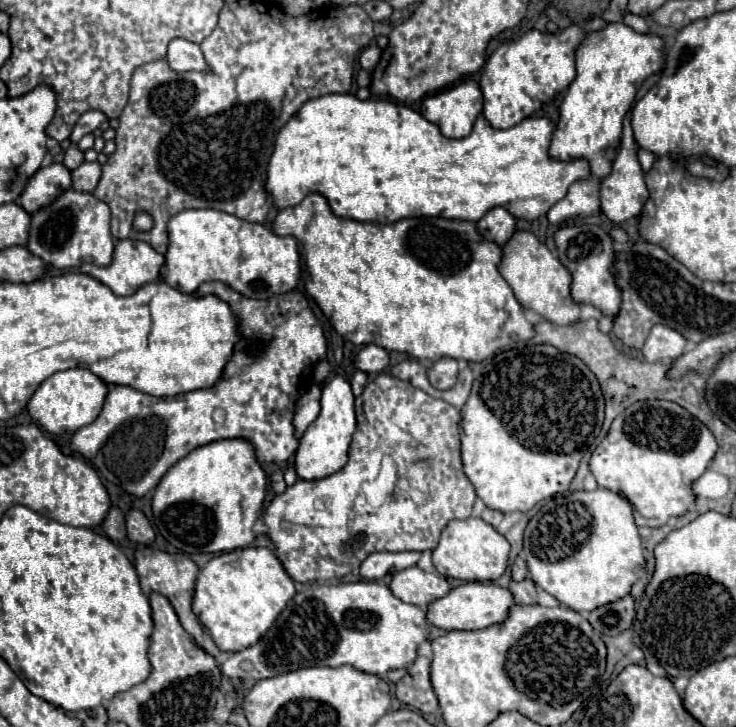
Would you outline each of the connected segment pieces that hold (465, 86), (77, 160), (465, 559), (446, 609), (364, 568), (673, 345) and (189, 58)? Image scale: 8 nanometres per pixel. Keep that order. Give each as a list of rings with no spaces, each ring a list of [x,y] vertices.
[[[473,79],[437,91],[429,95],[421,105],[421,115],[427,121],[435,123],[439,131],[449,139],[467,137],[481,111],[481,89]]]
[[[71,145],[71,147],[65,151],[63,165],[65,165],[69,171],[73,171],[73,169],[77,169],[81,163],[83,163],[83,153],[77,149],[77,145]]]
[[[481,517],[453,519],[441,531],[439,545],[433,551],[433,563],[443,577],[461,581],[497,581],[509,563],[509,541]]]
[[[463,583],[459,587],[453,587],[449,595],[433,601],[427,607],[427,615],[429,615],[431,625],[441,627],[445,631],[453,631],[453,629],[487,629],[491,625],[503,623],[513,605],[515,605],[513,593],[505,587],[499,587],[495,583]]]
[[[381,551],[381,553],[371,553],[359,567],[359,575],[361,579],[367,581],[375,581],[385,577],[387,573],[395,573],[395,571],[403,571],[407,567],[413,567],[417,563],[421,553],[389,553],[389,551]]]
[[[655,325],[643,345],[643,355],[651,363],[653,361],[673,361],[683,355],[685,347],[687,347],[687,339],[679,331],[667,325]]]
[[[173,39],[167,51],[167,63],[173,71],[203,71],[207,67],[203,53],[197,43],[189,43],[187,39]]]

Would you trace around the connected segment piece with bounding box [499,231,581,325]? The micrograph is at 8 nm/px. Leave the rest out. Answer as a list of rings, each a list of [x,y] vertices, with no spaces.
[[[517,231],[513,239],[503,245],[503,259],[499,267],[505,281],[513,287],[517,301],[555,325],[573,325],[579,321],[581,303],[573,301],[569,287],[571,287],[571,273],[565,265],[543,245],[539,239],[529,231]]]

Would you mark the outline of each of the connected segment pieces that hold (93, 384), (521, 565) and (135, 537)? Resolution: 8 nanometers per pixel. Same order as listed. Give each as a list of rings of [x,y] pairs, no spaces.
[[[67,369],[67,371],[57,371],[49,379],[45,379],[37,391],[33,393],[27,411],[29,415],[49,433],[53,435],[63,435],[63,433],[75,433],[77,429],[93,423],[97,419],[103,401],[107,395],[105,383],[93,375],[87,369]]]
[[[517,557],[517,561],[511,567],[511,573],[513,573],[513,581],[523,581],[527,577],[527,563],[523,557]]]
[[[129,511],[127,513],[127,535],[135,543],[151,545],[155,541],[155,533],[151,529],[151,523],[141,511]]]

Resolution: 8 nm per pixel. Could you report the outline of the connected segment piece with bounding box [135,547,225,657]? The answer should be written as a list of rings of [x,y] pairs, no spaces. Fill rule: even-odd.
[[[145,547],[145,549],[139,549],[135,551],[135,569],[137,569],[137,575],[139,575],[139,581],[141,581],[141,589],[145,591],[145,595],[149,593],[161,593],[169,599],[169,603],[173,605],[183,629],[193,635],[195,643],[205,649],[207,653],[211,653],[213,657],[225,657],[225,653],[213,643],[213,639],[203,631],[203,627],[199,625],[197,621],[197,615],[193,613],[191,609],[191,603],[193,603],[193,593],[195,593],[195,579],[197,579],[197,565],[183,553],[177,553],[177,555],[171,555],[171,553],[165,553],[165,551],[159,551],[159,549],[151,549],[151,547]]]

